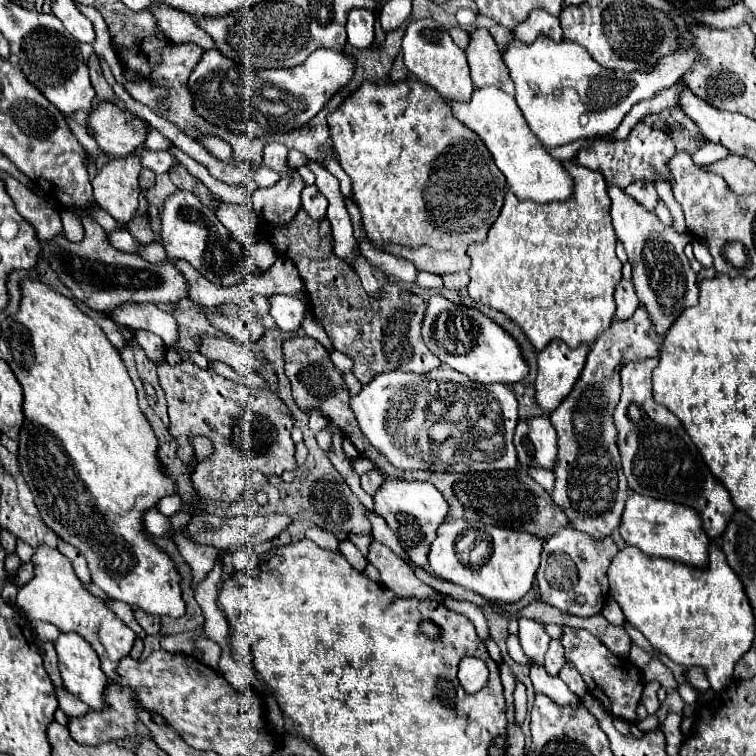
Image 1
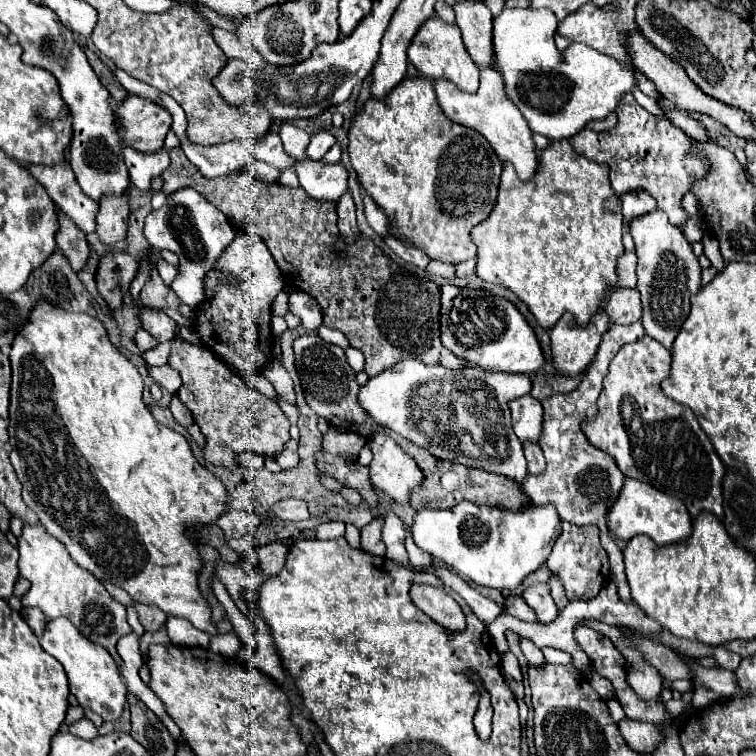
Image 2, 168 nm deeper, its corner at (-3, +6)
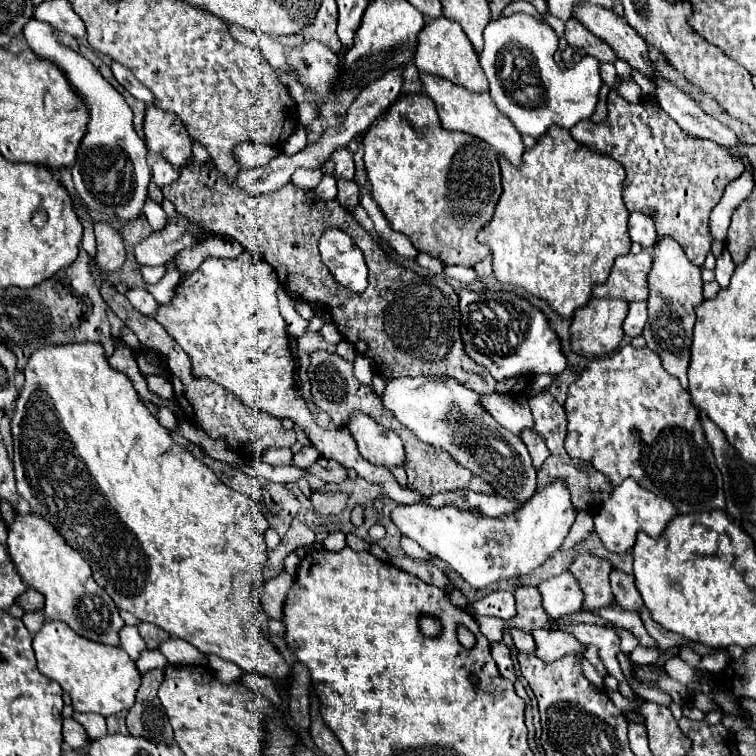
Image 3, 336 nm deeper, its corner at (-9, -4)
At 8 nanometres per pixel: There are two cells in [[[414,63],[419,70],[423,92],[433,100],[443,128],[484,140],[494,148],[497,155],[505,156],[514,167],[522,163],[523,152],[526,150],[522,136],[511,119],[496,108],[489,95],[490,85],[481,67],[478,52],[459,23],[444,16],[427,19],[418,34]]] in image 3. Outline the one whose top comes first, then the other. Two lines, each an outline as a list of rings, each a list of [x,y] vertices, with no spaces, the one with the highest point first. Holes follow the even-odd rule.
[[[444,16],[438,19],[427,19],[418,34],[414,63],[419,71],[447,78],[471,92],[487,92],[490,87],[488,78],[481,67],[478,52],[461,29],[461,25]]]
[[[419,71],[419,78],[421,78],[421,84],[423,84],[423,92],[435,104],[443,128],[471,134],[480,140],[484,140],[494,148],[497,155],[505,156],[514,167],[518,167],[522,163],[523,152],[526,150],[521,140],[522,136],[517,132],[515,125],[511,123],[511,119],[507,118],[499,108],[496,108],[489,91],[471,92],[463,86],[447,80],[447,78],[421,71]]]

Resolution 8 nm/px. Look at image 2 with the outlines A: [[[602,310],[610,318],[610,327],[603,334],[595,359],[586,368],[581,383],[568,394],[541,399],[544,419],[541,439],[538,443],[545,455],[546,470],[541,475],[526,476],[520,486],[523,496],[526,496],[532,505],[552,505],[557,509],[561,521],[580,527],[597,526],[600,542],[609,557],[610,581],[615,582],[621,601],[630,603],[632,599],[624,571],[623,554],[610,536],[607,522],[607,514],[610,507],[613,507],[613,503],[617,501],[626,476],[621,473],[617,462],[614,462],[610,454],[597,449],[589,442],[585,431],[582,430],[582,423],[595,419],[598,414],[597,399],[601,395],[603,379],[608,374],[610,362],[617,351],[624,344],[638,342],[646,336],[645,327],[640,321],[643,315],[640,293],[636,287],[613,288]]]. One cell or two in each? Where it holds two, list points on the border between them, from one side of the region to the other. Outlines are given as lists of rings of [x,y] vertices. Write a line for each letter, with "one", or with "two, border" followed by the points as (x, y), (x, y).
A: two, border (639, 321), (628, 324), (612, 323), (610, 325)

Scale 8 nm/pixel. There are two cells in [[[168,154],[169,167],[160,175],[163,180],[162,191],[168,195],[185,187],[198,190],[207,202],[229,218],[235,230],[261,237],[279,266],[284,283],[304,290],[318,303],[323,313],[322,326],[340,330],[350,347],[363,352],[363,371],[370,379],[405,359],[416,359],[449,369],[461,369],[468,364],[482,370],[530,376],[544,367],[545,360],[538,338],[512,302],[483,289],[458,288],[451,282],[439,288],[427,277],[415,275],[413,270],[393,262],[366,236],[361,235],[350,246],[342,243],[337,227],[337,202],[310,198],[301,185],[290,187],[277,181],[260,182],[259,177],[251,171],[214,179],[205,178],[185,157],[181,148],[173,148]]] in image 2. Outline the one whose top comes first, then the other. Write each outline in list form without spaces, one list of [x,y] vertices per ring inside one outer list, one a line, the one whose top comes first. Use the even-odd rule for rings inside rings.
[[[173,148],[168,154],[169,167],[160,175],[163,180],[162,191],[168,195],[185,187],[198,190],[207,202],[229,218],[235,230],[261,237],[279,266],[284,283],[304,290],[304,293],[311,295],[318,303],[323,313],[322,326],[340,330],[350,347],[363,352],[365,357],[363,371],[370,379],[405,359],[416,359],[428,365],[440,365],[449,369],[461,369],[466,366],[466,360],[455,356],[441,343],[440,288],[427,277],[415,275],[413,270],[393,262],[366,236],[361,235],[350,246],[342,243],[337,227],[337,202],[310,198],[309,194],[301,189],[301,185],[290,187],[277,181],[260,182],[259,177],[251,171],[236,172],[214,179],[205,178],[185,157],[181,148]]]
[[[451,282],[441,286],[440,339],[455,356],[482,370],[527,374],[544,367],[541,345],[535,333],[509,300],[481,289],[458,288]]]

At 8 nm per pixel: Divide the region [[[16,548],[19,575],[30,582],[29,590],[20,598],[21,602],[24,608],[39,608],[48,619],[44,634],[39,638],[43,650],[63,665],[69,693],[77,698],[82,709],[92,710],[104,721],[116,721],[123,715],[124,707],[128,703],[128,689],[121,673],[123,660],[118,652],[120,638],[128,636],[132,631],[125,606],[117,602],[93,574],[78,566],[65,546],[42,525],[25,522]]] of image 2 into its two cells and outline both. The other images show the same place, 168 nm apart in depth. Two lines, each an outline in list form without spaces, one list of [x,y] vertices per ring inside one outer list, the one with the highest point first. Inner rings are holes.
[[[25,522],[16,548],[19,575],[30,582],[29,590],[20,598],[24,608],[39,608],[48,621],[68,618],[81,635],[103,646],[122,670],[123,660],[119,656],[118,643],[120,638],[132,631],[125,606],[117,602],[93,574],[78,566],[65,546],[42,525]]]
[[[64,617],[47,621],[39,643],[47,654],[63,665],[69,693],[77,698],[82,709],[92,710],[104,721],[116,721],[123,715],[124,707],[128,703],[128,689],[120,668],[103,646],[90,642]]]

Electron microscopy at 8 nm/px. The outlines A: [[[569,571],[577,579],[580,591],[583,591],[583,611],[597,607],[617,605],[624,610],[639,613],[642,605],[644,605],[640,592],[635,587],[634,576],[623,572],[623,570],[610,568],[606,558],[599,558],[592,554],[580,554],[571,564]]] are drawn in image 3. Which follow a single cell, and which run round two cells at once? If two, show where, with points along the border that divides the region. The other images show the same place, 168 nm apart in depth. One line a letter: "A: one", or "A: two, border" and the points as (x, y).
A: two, border (609, 567), (608, 578), (614, 604)

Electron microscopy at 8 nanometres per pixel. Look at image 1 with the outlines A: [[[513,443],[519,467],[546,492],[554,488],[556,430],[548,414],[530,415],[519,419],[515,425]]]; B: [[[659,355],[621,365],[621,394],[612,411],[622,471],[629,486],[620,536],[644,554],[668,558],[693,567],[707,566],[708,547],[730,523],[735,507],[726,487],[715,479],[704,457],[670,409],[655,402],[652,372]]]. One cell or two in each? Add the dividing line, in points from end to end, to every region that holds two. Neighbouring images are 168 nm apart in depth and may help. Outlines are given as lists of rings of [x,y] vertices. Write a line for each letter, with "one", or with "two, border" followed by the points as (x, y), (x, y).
A: two, border (525, 469), (532, 465), (552, 470)
B: two, border (630, 492), (633, 490), (642, 495), (691, 507), (700, 517), (703, 531), (711, 540)

